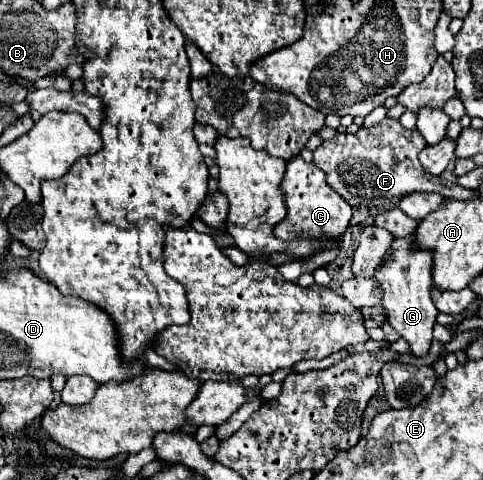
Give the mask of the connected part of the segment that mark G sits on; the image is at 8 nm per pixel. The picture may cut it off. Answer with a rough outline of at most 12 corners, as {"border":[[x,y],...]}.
{"border":[[393,240],[375,278],[385,322],[427,356],[439,310],[431,254]]}

